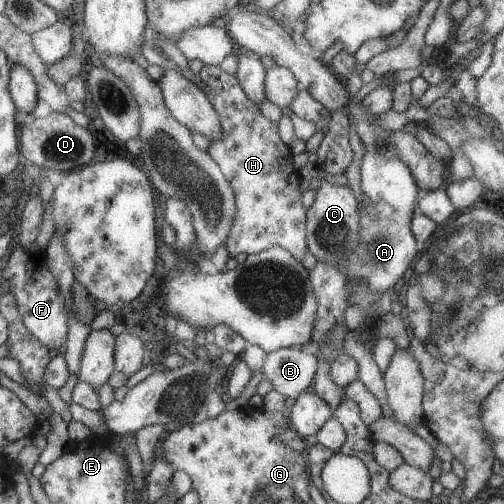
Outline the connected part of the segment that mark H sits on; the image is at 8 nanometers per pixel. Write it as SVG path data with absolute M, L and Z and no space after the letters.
M203 65L198 75L207 88L203 94L207 95L221 126L219 140L206 139L206 153L220 168L235 197L236 213L224 244L229 258L241 252L252 255L279 246L300 261L307 252L306 210L301 206L300 176L293 168L289 147L279 138L278 123L261 114L257 105L245 96L235 75L213 65Z

